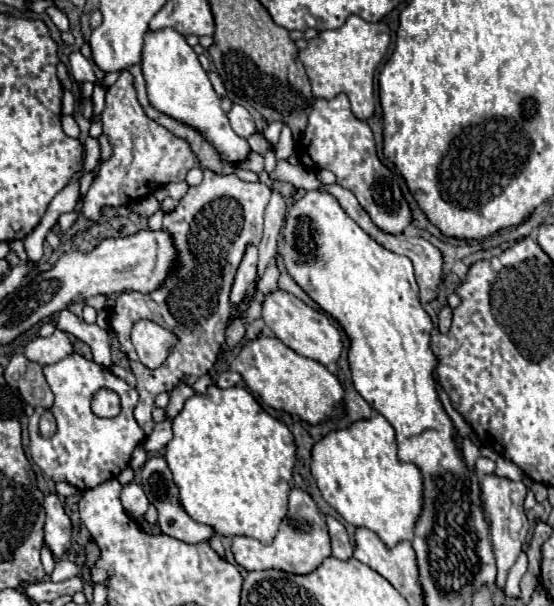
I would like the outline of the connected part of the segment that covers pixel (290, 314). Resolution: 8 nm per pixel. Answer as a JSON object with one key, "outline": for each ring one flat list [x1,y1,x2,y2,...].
{"outline":[[281,288,267,294,265,300,261,302,261,318,283,344,291,346,297,354,307,356,311,360,317,360,321,364,337,362,337,358,343,350,341,332,331,324,331,320,323,312,309,308,299,298,295,298,293,294,285,292]]}

